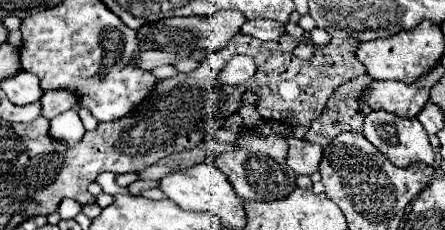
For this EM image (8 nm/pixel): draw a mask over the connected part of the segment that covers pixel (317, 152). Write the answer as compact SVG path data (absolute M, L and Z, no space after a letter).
M273 121L271 129L288 141L288 167L294 169L296 175L312 175L318 171L318 163L322 159L322 147L310 143L306 139L289 137L287 127L282 122Z

